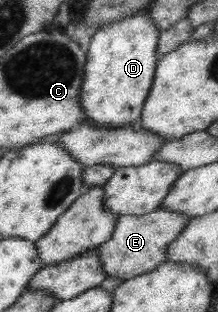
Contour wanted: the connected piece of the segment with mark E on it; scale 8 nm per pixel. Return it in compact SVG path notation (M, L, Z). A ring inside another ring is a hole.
M162 207L143 216L120 216L110 239L96 248L106 277L119 278L122 282L134 276L150 273L167 261L168 244L180 235L191 219L191 216L171 212Z

